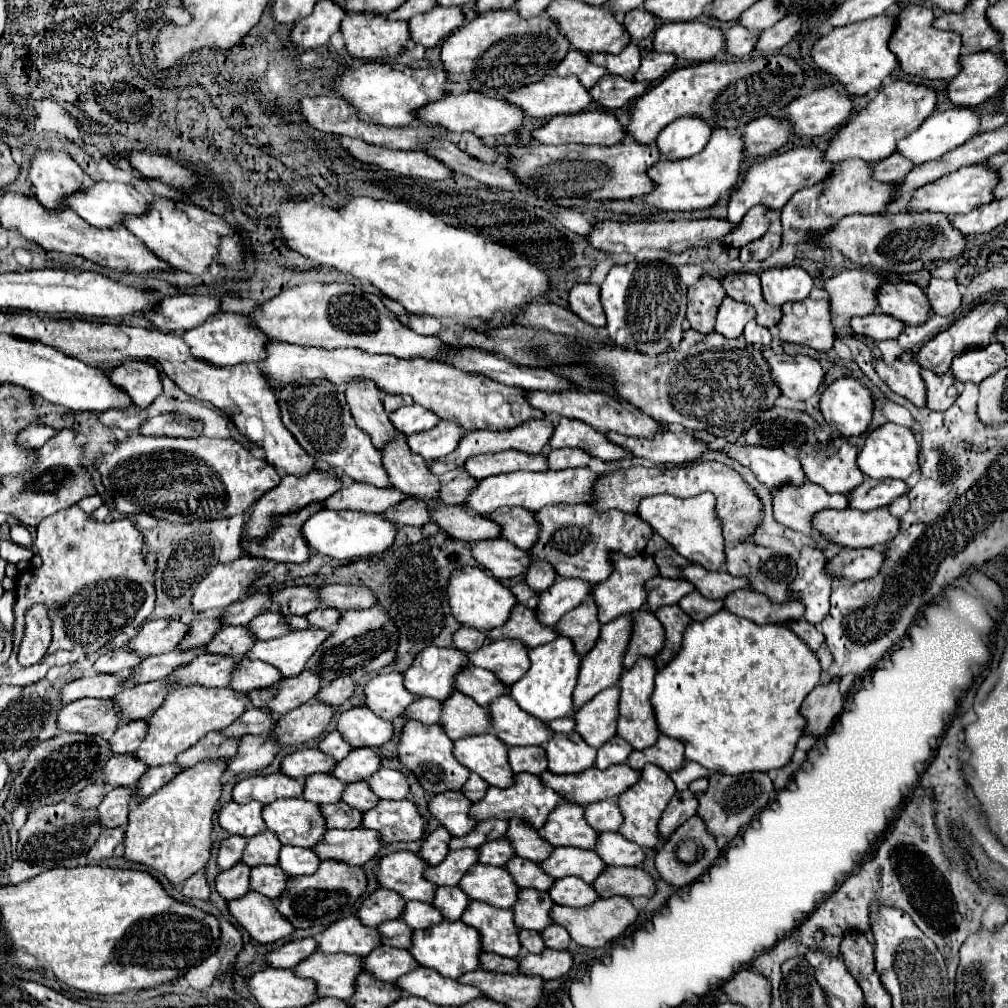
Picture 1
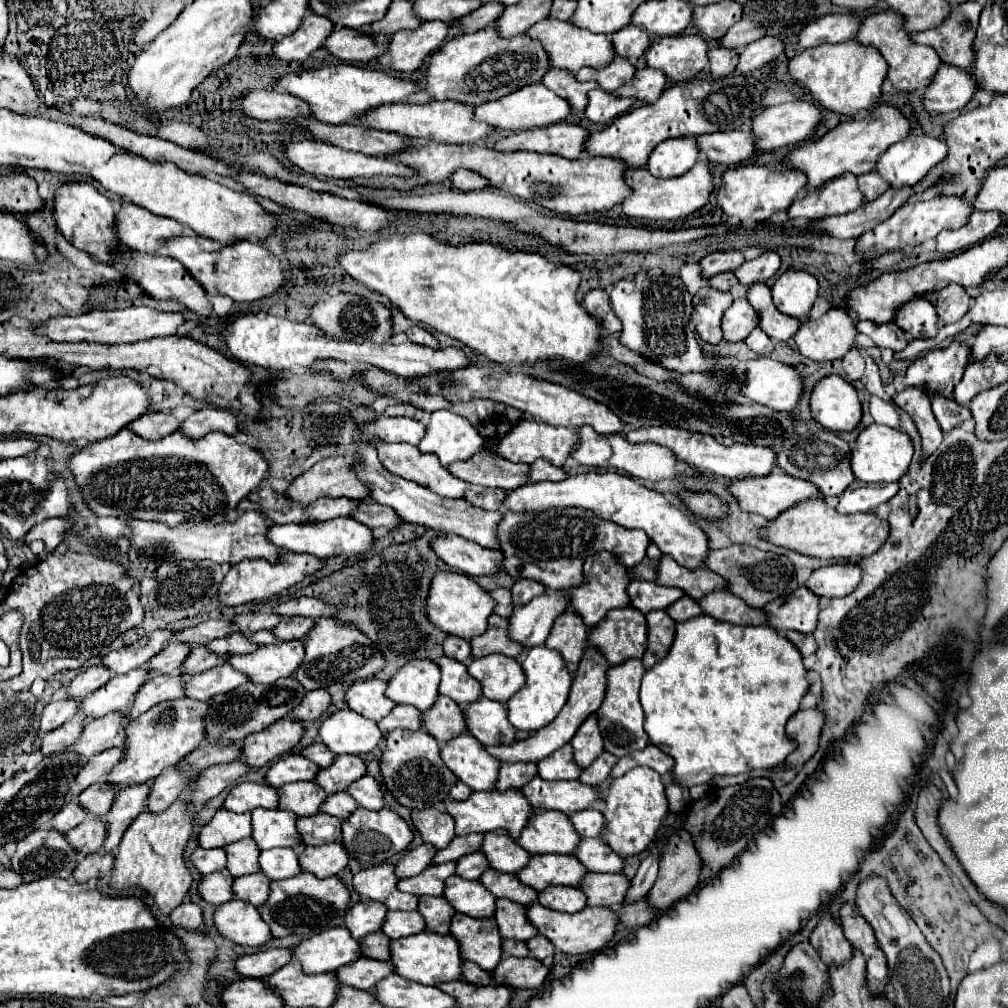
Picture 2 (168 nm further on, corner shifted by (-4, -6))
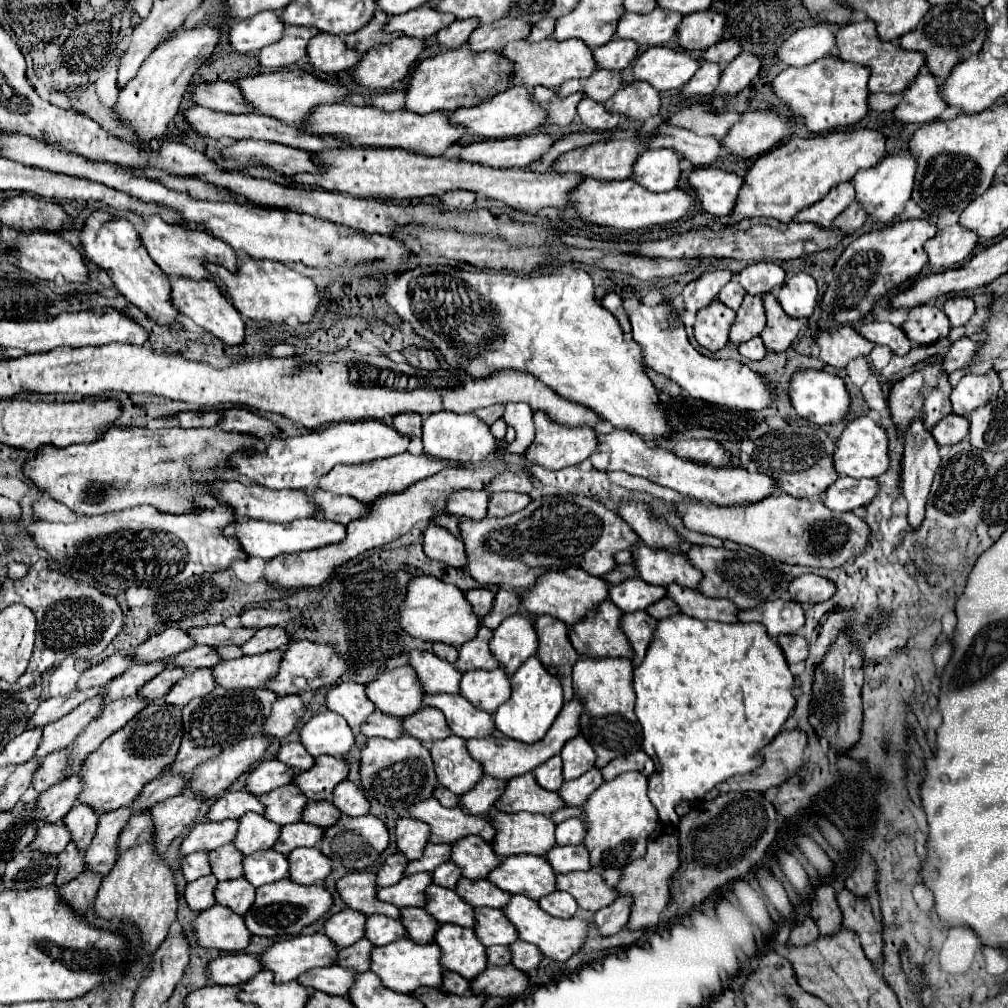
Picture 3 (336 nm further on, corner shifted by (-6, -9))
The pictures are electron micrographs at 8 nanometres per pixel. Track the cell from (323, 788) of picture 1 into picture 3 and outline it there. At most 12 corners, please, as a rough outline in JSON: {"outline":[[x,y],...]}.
{"outline":[[290,783],[260,797],[266,817],[298,823],[308,799]]}

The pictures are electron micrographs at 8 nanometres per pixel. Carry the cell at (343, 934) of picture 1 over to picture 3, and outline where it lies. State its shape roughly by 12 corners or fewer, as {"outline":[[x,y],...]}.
{"outline":[[324,933],[276,941],[260,957],[276,983],[338,963]]}

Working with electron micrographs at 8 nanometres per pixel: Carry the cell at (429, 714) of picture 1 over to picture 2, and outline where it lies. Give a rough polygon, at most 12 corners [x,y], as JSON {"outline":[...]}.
{"outline":[[394,706],[378,722],[382,732],[418,730],[420,714],[412,706]]}

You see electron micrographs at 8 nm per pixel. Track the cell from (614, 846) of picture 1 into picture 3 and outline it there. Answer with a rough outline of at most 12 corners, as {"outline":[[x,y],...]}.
{"outline":[[556,845],[546,853],[558,873],[590,871],[584,845]]}

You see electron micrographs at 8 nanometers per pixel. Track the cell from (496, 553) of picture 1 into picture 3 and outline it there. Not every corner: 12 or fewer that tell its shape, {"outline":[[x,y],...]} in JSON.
{"outline":[[434,523],[424,527],[424,553],[456,569],[466,565],[462,541]]}

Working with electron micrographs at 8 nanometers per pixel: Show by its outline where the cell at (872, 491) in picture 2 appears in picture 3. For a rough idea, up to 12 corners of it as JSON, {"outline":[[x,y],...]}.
{"outline":[[838,477],[822,501],[832,511],[868,505],[876,479]]}

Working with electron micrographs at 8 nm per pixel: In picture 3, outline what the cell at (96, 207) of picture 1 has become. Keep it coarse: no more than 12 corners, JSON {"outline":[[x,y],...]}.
{"outline":[[148,219],[140,241],[170,277],[236,271],[238,255],[206,231]]}

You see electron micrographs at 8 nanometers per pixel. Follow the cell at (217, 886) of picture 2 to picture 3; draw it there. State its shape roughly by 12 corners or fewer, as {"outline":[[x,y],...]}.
{"outline":[[214,875],[186,885],[186,901],[194,911],[214,905]]}

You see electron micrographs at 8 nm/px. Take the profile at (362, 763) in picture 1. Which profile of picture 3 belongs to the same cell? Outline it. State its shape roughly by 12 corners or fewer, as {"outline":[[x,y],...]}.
{"outline":[[318,757],[292,783],[310,801],[330,801],[346,777],[344,759]]}

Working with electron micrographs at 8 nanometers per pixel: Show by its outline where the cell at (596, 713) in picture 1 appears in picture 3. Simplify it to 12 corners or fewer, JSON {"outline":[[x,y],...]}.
{"outline":[[576,735],[564,745],[564,779],[592,769],[594,749]]}

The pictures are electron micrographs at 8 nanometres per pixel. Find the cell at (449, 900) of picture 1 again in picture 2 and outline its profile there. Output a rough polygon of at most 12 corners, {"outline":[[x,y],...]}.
{"outline":[[418,898],[426,930],[448,934],[454,908],[440,898]]}

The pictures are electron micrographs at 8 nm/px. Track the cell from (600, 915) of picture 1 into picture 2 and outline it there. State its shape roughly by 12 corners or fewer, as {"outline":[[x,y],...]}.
{"outline":[[526,906],[528,922],[568,956],[598,952],[616,932],[610,908]]}

